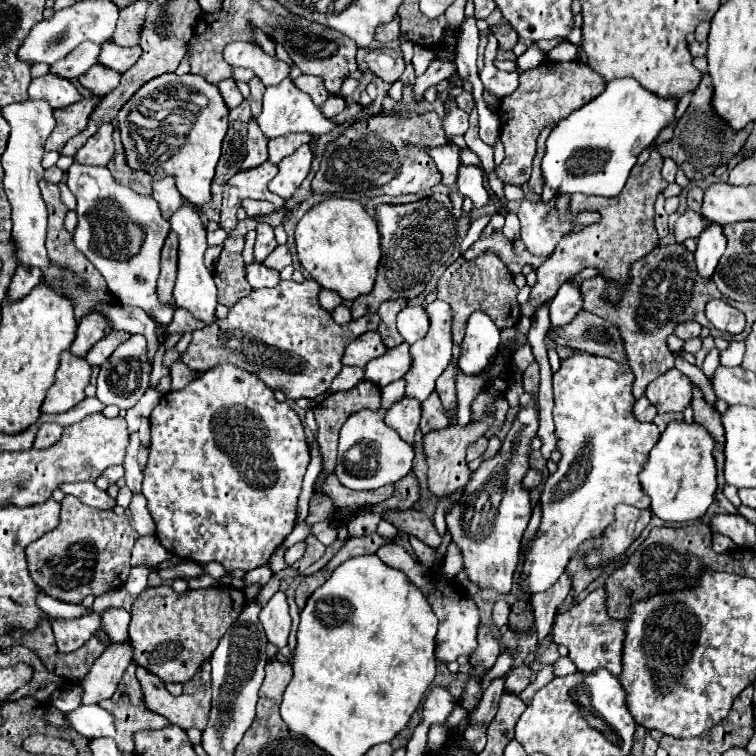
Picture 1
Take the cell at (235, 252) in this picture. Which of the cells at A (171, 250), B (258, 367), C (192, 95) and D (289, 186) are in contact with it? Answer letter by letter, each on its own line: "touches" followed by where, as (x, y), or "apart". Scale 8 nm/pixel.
A: apart
B: touches (240, 299)
C: apart
D: apart

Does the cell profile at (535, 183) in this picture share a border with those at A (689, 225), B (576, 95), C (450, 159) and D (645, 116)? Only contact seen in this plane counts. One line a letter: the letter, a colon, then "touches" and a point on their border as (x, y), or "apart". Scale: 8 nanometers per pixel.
A: apart
B: touches (535, 151)
C: apart
D: touches (544, 153)

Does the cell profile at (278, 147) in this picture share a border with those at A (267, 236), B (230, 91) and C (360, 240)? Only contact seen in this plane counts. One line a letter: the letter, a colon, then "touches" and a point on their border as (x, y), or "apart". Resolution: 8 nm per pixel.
A: apart
B: apart
C: apart

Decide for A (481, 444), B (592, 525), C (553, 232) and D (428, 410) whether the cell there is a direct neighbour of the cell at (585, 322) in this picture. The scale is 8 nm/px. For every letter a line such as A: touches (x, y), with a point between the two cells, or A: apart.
A: apart
B: touches (602, 356)
C: apart
D: apart

